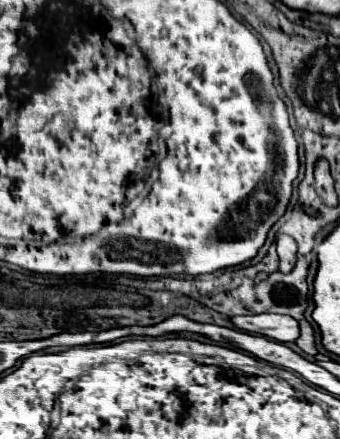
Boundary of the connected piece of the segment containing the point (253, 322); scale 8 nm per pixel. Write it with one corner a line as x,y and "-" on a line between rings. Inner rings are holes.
260,313
260,315
246,315
246,317
234,317
232,319
234,327
246,331
246,333
258,333
262,337
288,343
296,341
300,335
298,321
286,315
276,315
276,313

